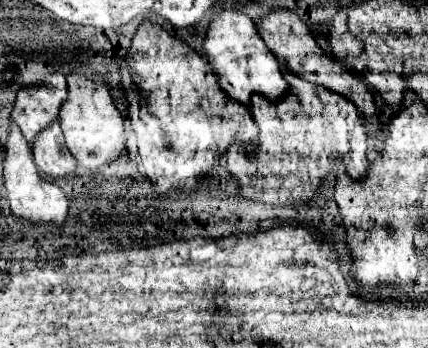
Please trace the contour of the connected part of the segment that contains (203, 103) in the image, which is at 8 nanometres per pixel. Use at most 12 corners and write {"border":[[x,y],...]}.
{"border":[[145,20],[119,66],[143,174],[195,186],[249,108],[185,42]]}

